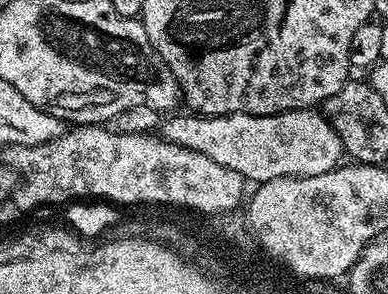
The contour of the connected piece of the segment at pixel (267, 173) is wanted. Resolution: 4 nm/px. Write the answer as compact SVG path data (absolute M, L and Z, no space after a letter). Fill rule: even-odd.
M320 110L285 111L282 115L202 115L173 113L162 122L160 138L167 143L183 145L235 169L247 181L263 184L279 177L311 177L333 171L343 159L339 133Z

